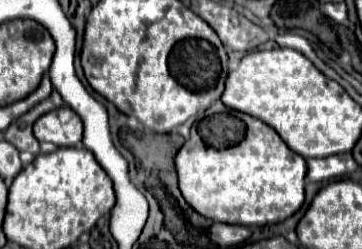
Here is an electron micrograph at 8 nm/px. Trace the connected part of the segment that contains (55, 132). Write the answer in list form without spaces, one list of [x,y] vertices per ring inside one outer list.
[[[64,105],[44,113],[34,123],[34,137],[38,141],[50,141],[56,147],[74,147],[82,141],[82,121]]]

